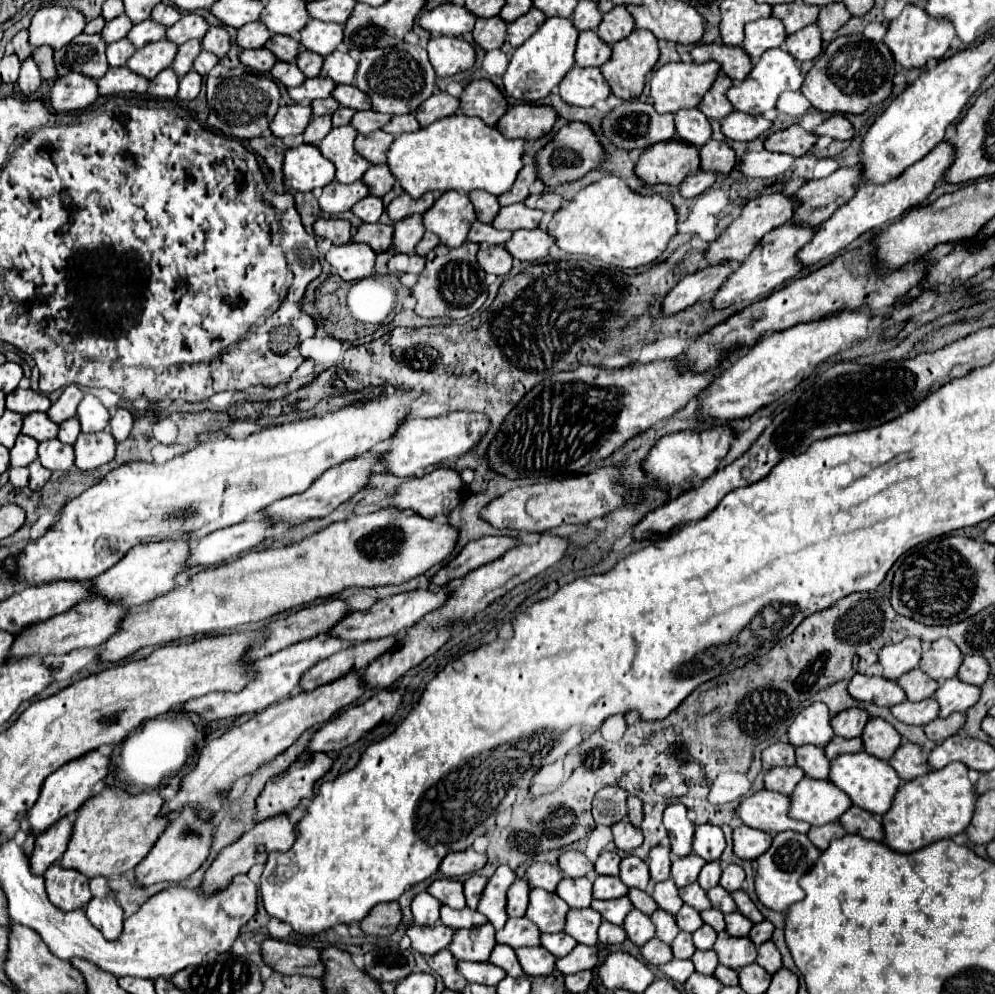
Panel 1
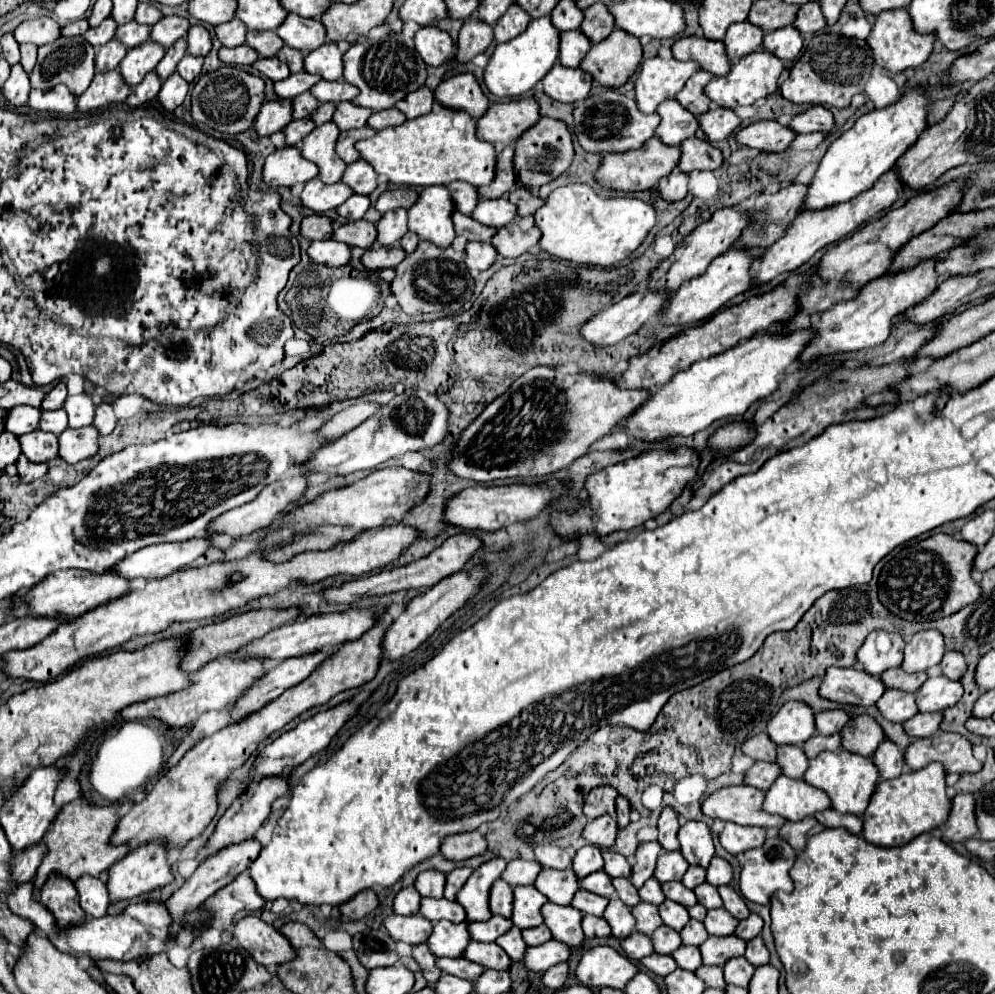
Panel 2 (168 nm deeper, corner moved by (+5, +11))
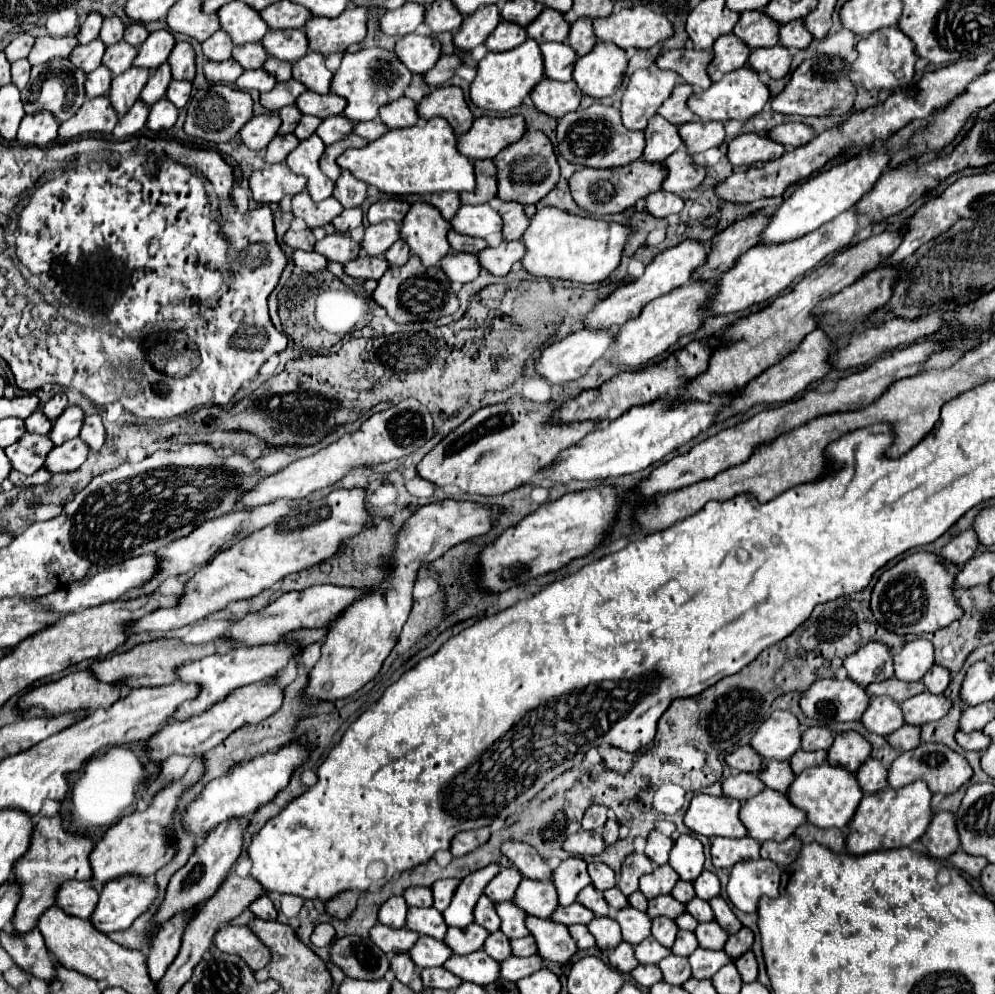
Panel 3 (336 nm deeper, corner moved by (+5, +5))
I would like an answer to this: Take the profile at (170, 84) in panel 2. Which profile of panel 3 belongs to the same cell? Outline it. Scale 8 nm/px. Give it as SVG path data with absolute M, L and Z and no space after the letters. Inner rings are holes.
M160 99L158 103L154 103L154 107L150 107L146 127L154 133L168 131L176 123L176 119L178 119L178 109L170 107L170 103L166 103L166 99Z

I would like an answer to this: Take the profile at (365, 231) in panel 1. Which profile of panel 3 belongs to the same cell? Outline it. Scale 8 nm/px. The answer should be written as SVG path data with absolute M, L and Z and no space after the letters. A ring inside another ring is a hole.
M342 233L326 235L322 241L316 243L314 251L318 251L326 259L342 263L342 265L348 263L348 261L352 261L352 259L356 259L360 255L358 241L354 241L354 239L350 239L348 235L342 235Z

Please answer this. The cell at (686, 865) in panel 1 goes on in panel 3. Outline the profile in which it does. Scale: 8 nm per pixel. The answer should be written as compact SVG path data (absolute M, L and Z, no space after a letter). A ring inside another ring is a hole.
M662 865L640 879L640 891L646 895L646 899L654 899L658 895L668 895L676 881L678 881L676 871L668 865Z

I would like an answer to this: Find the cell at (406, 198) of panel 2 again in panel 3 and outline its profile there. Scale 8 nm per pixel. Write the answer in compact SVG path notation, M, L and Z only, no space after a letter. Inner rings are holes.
M384 199L384 201L376 201L374 205L370 205L366 217L368 217L370 225L382 223L386 219L400 223L404 219L404 215L408 213L408 209L410 209L410 205L402 199Z

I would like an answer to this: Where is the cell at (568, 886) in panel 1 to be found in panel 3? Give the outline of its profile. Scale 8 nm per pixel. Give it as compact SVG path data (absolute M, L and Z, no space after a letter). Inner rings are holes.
M522 879L512 903L516 907L520 907L526 915L534 915L540 919L548 919L550 911L554 911L558 907L558 899L556 899L556 891L554 885L550 881L546 883L538 883L532 879Z

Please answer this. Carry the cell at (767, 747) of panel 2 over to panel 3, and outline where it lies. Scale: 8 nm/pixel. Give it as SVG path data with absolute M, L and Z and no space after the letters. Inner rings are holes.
M750 745L746 747L738 747L736 751L728 753L724 757L726 765L730 769L736 769L736 771L746 771L746 773L758 773L758 767L762 767L762 759L760 755L754 755L754 751L750 751Z

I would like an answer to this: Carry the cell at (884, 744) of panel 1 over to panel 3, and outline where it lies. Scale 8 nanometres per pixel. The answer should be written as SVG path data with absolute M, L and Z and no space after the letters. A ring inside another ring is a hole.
M856 731L840 733L834 737L832 747L828 749L826 763L836 765L836 767L844 767L846 771L854 773L864 763L864 759L870 757L870 751L872 751L870 743L862 735L858 735Z

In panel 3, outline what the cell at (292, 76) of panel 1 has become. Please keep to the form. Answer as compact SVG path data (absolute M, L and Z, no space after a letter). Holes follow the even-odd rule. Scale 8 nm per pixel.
M254 69L254 71L244 71L236 83L234 83L238 89L242 91L250 91L250 89L256 89L260 93L266 93L266 91L272 91L274 85L276 85L276 79L270 79L270 75L266 75L266 71L262 69Z

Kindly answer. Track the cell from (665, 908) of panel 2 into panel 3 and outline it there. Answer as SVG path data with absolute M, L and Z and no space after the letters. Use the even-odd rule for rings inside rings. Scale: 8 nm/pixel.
M658 917L652 921L652 937L664 945L666 949L672 947L674 939L676 939L676 933L678 933L678 927L674 927L674 921L672 919L666 919L666 917Z

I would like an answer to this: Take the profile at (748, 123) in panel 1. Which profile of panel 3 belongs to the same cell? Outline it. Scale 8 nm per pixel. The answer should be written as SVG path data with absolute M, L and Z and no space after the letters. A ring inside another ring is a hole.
M690 121L678 127L678 133L688 149L690 155L696 153L704 153L710 147L720 147L720 143L724 141L724 127L722 123L714 123L714 121Z

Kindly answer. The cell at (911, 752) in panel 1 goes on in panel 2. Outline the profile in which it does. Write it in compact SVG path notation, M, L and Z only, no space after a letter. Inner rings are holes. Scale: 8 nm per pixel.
M890 739L880 743L876 753L872 755L872 761L878 767L882 779L894 779L894 777L898 777L904 771L904 765L906 765L904 763L904 753Z

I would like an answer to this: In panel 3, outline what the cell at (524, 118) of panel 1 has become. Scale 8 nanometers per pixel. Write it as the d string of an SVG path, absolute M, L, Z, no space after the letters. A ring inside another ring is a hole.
M480 117L466 135L458 137L458 151L468 159L494 159L504 147L516 143L526 133L524 119L514 117Z

